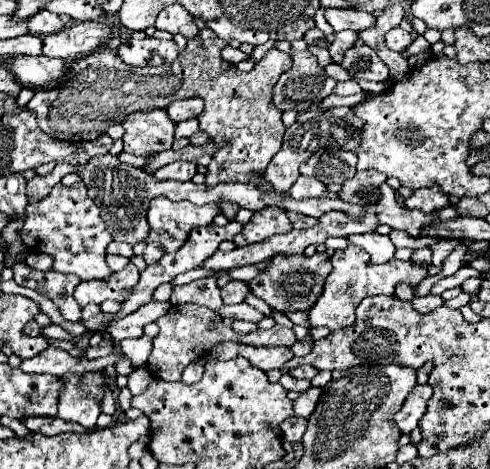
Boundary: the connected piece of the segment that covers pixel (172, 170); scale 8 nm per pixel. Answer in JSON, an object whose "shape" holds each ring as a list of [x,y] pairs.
{"shape":[[[173,162],[155,172],[155,178],[159,180],[177,180],[177,182],[187,182],[197,174],[197,164],[195,162]]]}

